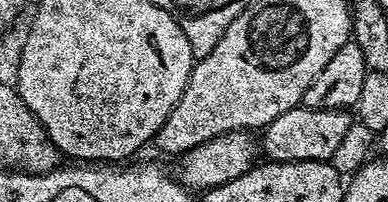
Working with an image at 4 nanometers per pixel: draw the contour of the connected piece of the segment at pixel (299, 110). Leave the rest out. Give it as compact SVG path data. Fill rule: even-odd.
M299 105L280 113L260 135L260 151L267 160L275 163L288 161L330 161L333 160L340 140L348 133L352 115L349 110L333 111L323 107Z

